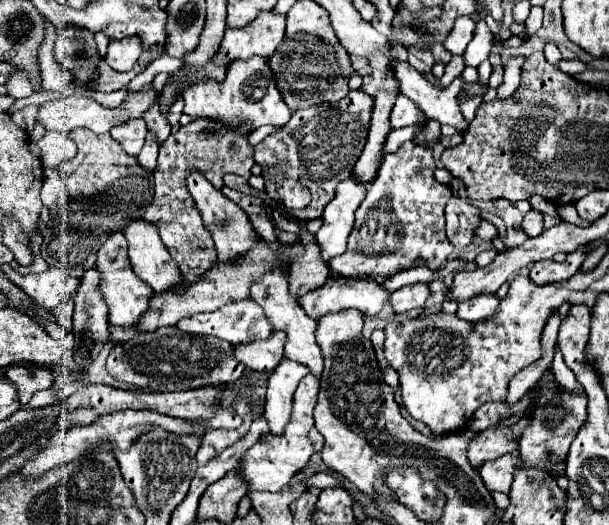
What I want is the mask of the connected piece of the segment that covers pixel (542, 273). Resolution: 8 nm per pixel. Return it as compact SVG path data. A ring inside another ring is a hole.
M579 246L575 252L567 254L565 262L561 262L561 264L553 262L553 260L539 260L539 262L533 264L529 278L531 278L533 282L537 282L539 286L569 280L573 274L579 272L581 264L585 262L585 258L587 258L589 254L591 254L591 250L589 250L587 246Z

